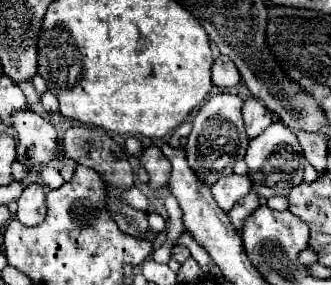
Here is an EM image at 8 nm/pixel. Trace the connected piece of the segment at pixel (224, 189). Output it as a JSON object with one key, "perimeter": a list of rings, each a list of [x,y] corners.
{"perimeter":[[[228,175],[224,179],[220,179],[214,187],[212,187],[212,195],[216,199],[216,203],[220,205],[220,209],[224,209],[226,213],[248,193],[252,191],[252,181],[246,175]]]}

